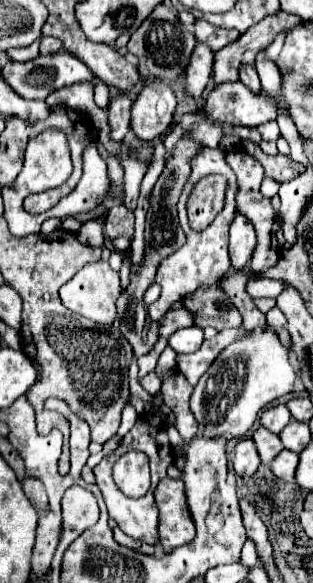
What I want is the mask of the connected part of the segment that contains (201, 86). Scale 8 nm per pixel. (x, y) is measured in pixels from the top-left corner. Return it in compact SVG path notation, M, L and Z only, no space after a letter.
M197 44L193 54L191 54L191 60L189 60L189 66L185 70L185 92L187 96L191 98L199 98L211 78L211 70L213 70L213 62L215 62L215 54L209 46L203 46L203 44Z

